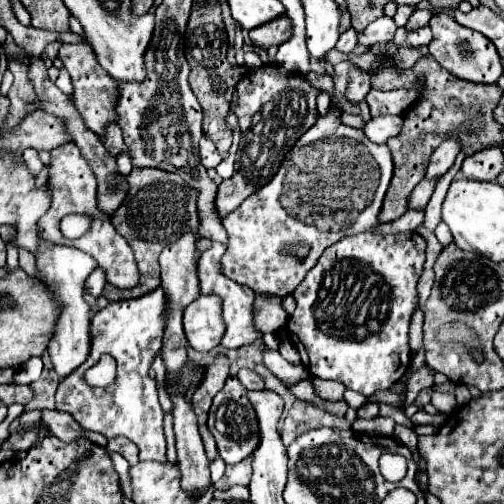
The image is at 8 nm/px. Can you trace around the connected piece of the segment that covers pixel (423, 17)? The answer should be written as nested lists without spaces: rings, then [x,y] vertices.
[[[415,10],[415,12],[411,14],[411,18],[409,18],[409,22],[405,24],[405,30],[407,30],[407,32],[413,32],[413,30],[417,30],[419,26],[425,26],[425,24],[429,22],[429,18],[431,18],[431,12],[429,12],[429,10]]]

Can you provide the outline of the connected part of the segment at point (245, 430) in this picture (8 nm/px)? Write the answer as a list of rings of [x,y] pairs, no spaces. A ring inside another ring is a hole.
[[[229,376],[227,382],[225,382],[225,386],[223,386],[223,390],[217,392],[217,396],[213,398],[213,404],[211,404],[211,410],[209,410],[207,428],[215,436],[219,456],[227,464],[237,464],[243,458],[247,458],[257,448],[257,442],[259,442],[259,428],[257,428],[255,410],[249,404],[245,392],[247,390],[237,382],[237,378]]]

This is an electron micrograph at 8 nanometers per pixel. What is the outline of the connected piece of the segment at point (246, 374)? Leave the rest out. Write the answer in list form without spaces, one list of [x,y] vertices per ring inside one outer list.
[[[241,368],[237,372],[237,378],[239,382],[247,388],[247,390],[261,390],[265,384],[263,384],[263,378],[255,372],[255,370],[249,370],[249,368]]]

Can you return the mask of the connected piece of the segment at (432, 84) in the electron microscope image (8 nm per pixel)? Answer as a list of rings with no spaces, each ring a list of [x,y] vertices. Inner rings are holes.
[[[421,56],[421,60],[409,68],[369,68],[371,76],[375,78],[377,88],[419,88],[417,102],[403,114],[403,128],[401,136],[387,140],[387,146],[393,154],[395,172],[385,194],[379,222],[393,222],[407,210],[407,196],[423,180],[427,164],[435,148],[445,140],[461,140],[461,142],[487,142],[489,146],[503,146],[503,128],[493,120],[493,110],[503,94],[497,84],[473,84],[467,80],[459,80],[445,72],[433,56]],[[475,118],[477,118],[477,132],[475,132]]]

